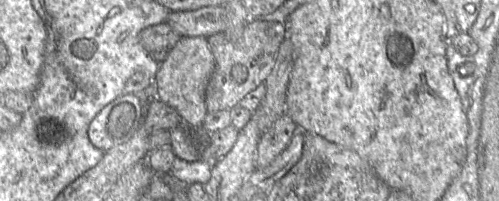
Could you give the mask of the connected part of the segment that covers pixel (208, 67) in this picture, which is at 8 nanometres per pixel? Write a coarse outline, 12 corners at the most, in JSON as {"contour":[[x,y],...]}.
{"contour":[[183,36],[159,65],[155,97],[188,127],[207,115],[207,38]]}

